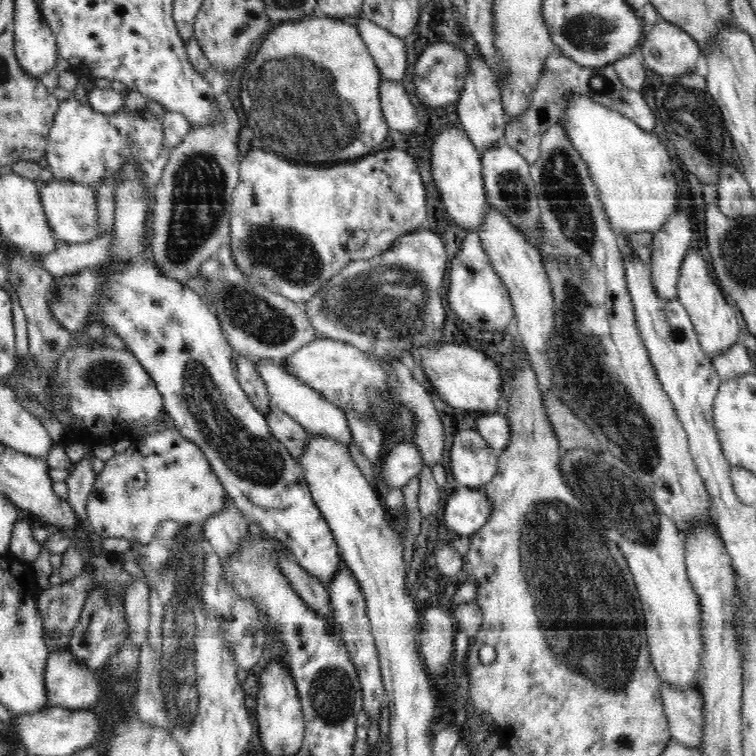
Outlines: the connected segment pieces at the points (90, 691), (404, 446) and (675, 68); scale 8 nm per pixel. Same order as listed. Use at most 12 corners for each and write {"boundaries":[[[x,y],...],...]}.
{"boundaries":[[[66,646],[49,652],[47,706],[87,710],[105,695]],[[399,442],[377,468],[381,494],[416,481],[423,453]],[[659,21],[640,44],[649,72],[701,71],[692,36]]]}

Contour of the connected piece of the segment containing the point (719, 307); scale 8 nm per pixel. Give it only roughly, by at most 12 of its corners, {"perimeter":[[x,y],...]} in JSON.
{"perimeter":[[685,255],[677,298],[713,359],[740,340],[706,258]]}

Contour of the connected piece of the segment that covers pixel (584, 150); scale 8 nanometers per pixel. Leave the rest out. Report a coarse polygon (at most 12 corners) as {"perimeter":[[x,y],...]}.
{"perimeter":[[585,94],[560,121],[620,232],[676,212],[667,147]]}

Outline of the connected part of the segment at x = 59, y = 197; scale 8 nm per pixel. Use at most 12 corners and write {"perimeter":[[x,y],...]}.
{"perimeter":[[52,180],[39,190],[57,245],[96,240],[97,189]]}

